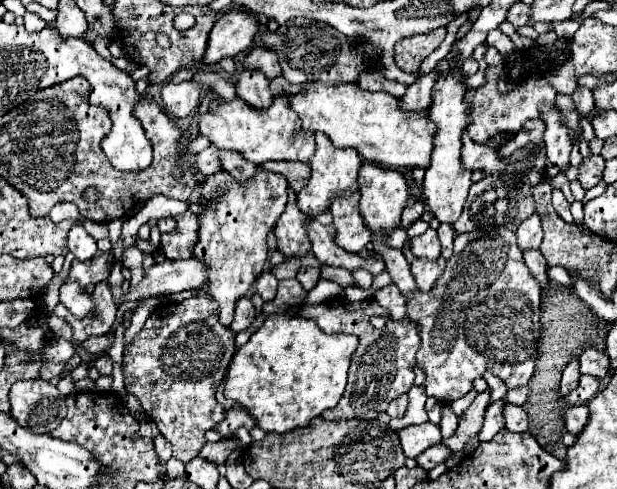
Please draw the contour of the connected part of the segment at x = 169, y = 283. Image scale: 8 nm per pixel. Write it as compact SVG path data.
M198 258L154 262L152 268L144 274L142 282L136 288L130 288L128 294L122 294L120 304L148 296L196 290L204 286L208 286L208 266Z

